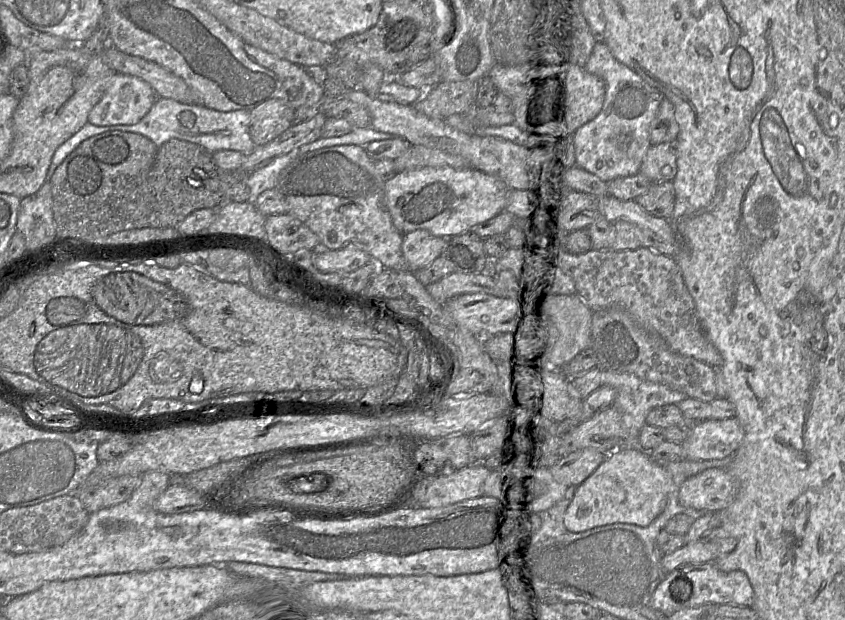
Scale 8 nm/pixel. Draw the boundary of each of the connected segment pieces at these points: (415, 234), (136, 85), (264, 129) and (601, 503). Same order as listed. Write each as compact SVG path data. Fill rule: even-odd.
M418 229L403 234L401 252L406 268L412 272L427 267L441 255L445 242L426 230Z
M115 73L101 100L91 109L88 122L96 126L136 124L156 98L153 88L144 80Z
M271 98L250 112L249 135L255 146L265 145L293 125L294 108L281 99Z
M619 448L608 454L603 463L582 484L576 486L565 516L565 527L570 532L583 532L614 523L648 526L664 510L674 482L665 467L656 462L650 452L640 448Z

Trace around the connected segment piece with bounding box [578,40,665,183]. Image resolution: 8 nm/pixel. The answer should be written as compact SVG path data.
M604 41L596 42L587 70L601 78L606 86L600 114L579 134L583 151L583 169L605 182L639 173L645 154L651 146L650 125L665 96L649 85L639 74L618 61Z

